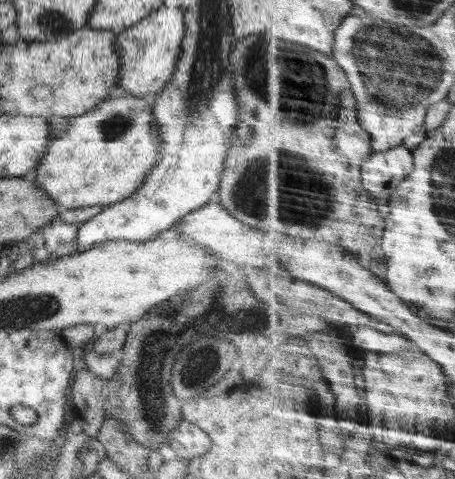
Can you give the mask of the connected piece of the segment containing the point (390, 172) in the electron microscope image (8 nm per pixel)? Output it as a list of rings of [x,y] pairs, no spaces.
[[[405,144],[387,151],[375,152],[363,164],[363,183],[380,204],[391,200],[390,196],[414,173],[415,156]]]

